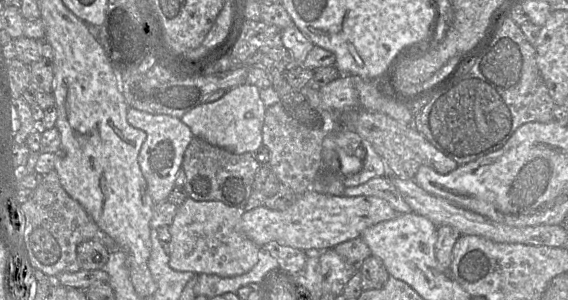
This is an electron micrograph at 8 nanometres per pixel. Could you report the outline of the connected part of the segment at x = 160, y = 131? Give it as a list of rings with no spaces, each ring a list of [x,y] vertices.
[[[129,107],[127,111],[127,120],[129,124],[143,130],[147,135],[138,155],[138,163],[154,203],[165,201],[175,186],[175,179],[182,168],[184,153],[194,137],[193,133],[181,118],[166,114],[151,114],[133,107]]]

